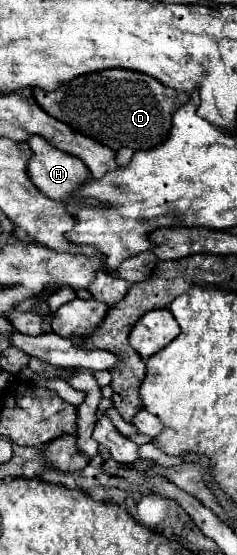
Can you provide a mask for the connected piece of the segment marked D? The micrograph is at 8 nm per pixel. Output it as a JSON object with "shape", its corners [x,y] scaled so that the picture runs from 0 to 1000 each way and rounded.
{"shape":[[[430,126],[329,137],[228,166],[143,159],[143,177],[211,209],[473,270],[506,270],[523,263],[557,270],[633,270],[709,249],[726,205],[785,187],[802,173],[700,159],[658,141],[624,141],[591,130]]]}

